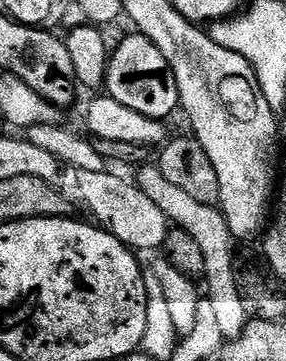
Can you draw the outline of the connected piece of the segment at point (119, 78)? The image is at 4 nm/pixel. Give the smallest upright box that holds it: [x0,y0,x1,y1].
[105,36,180,121]

